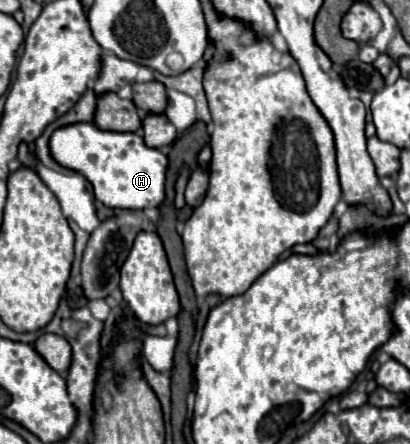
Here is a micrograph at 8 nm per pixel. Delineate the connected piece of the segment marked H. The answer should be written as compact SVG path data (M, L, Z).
M72 123L52 133L50 153L58 165L84 175L92 183L96 199L106 207L144 209L164 201L168 159L162 151L146 147L140 133L102 131L94 123Z

